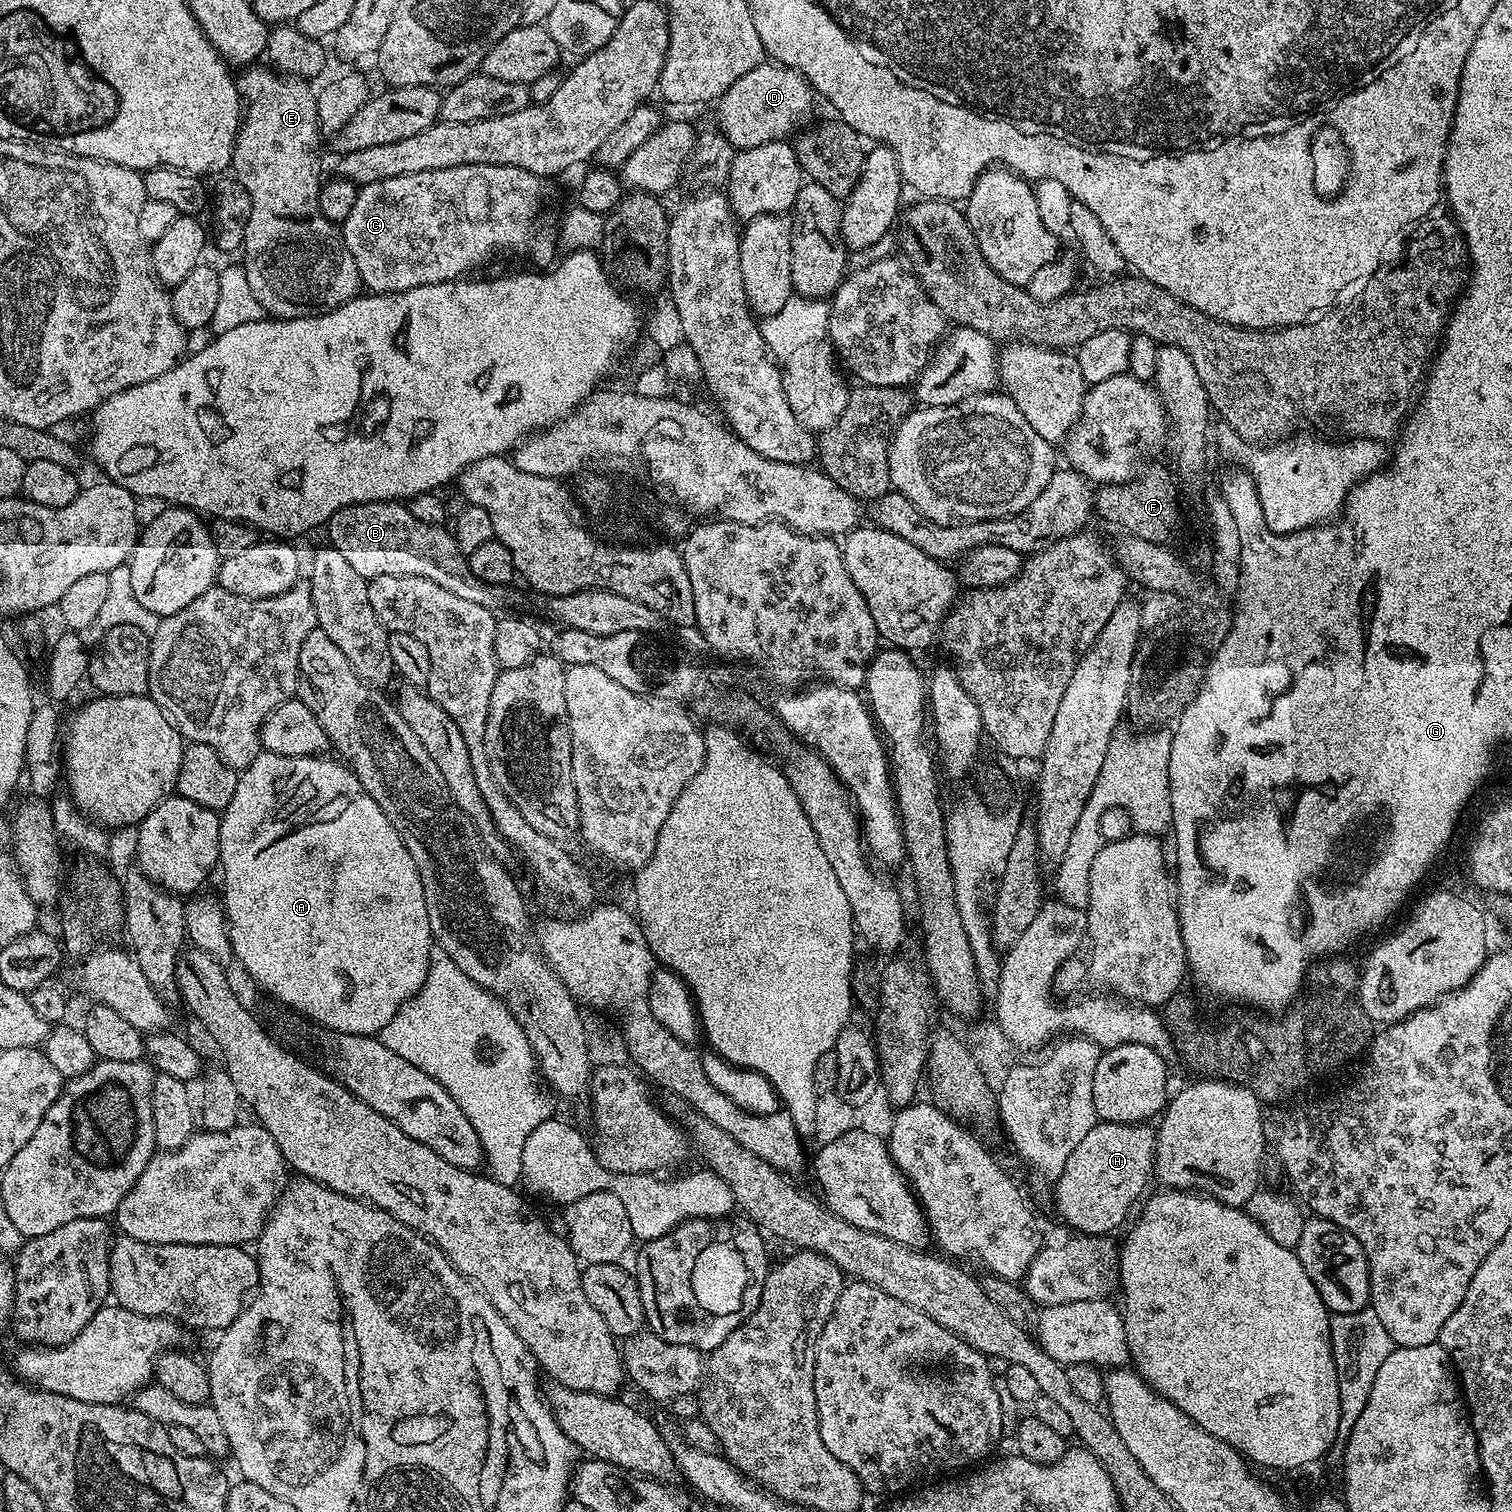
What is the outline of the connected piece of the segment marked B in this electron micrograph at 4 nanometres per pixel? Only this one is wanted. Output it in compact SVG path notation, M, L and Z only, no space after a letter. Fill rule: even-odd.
M390 500L343 508L335 512L326 525L327 543L336 548L338 554L343 554L346 562L350 562L350 566L367 581L382 574L430 578L430 582L438 582L442 590L478 602L478 606L486 606L491 612L500 614L508 610L503 608L515 602L515 587L482 582L482 578L470 570L467 555L458 546L455 535L446 529L438 524L420 522L408 506Z

